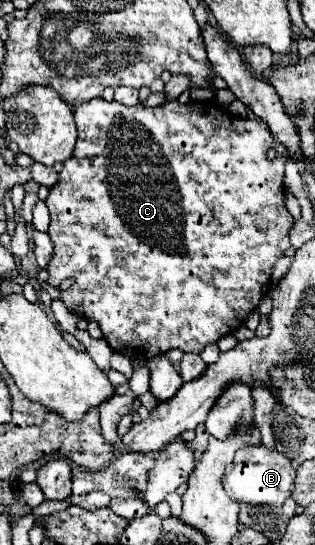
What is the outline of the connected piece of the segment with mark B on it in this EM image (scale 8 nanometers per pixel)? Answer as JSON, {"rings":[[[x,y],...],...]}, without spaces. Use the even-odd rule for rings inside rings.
{"rings":[[[256,446],[256,448],[238,450],[234,462],[230,464],[230,470],[226,470],[226,478],[222,478],[222,484],[228,496],[238,502],[282,506],[284,500],[294,490],[294,476],[296,476],[296,470],[284,454],[276,450],[268,450],[264,446]]]}

